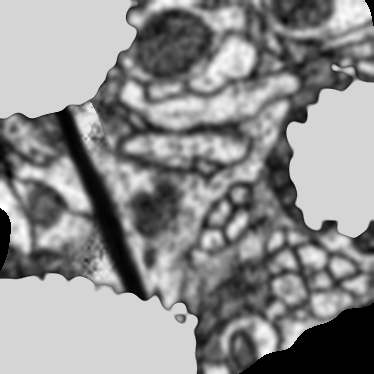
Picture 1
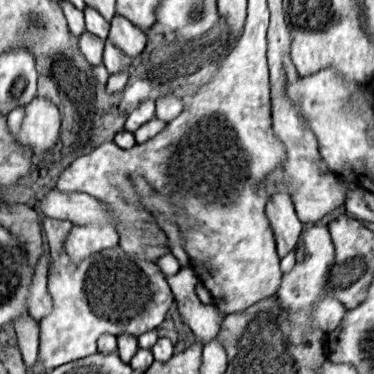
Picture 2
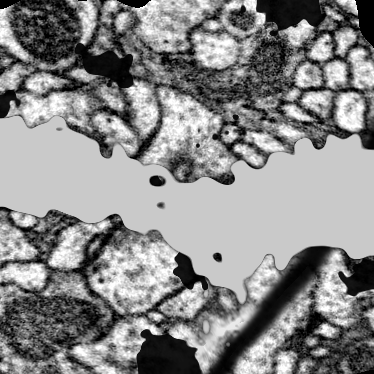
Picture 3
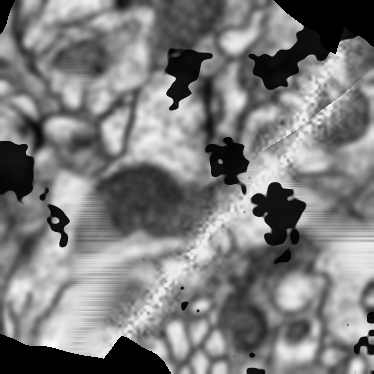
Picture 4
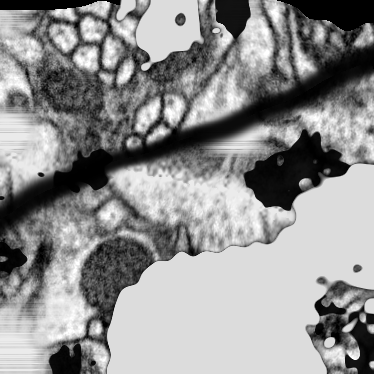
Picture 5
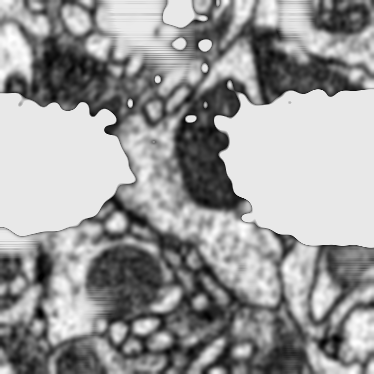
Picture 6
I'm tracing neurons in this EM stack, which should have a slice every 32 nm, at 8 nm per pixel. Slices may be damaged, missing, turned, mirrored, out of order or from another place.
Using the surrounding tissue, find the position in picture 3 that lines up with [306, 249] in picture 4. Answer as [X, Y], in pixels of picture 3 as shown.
[181, 67]

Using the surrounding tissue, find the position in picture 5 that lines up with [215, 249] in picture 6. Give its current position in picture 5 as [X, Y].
[203, 228]

